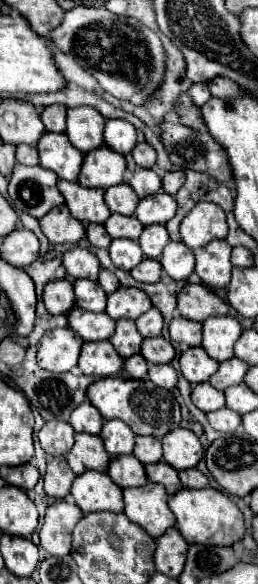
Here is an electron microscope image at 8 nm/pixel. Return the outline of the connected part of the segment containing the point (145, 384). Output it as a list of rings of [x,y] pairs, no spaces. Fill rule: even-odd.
[[[104,377],[88,387],[88,401],[100,411],[104,419],[124,421],[136,435],[152,435],[162,439],[172,429],[180,427],[180,405],[176,397],[152,385],[148,379],[128,379],[128,377]]]

